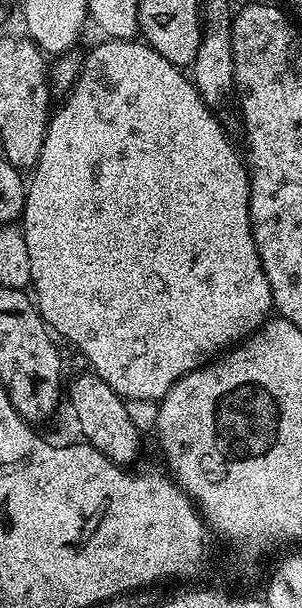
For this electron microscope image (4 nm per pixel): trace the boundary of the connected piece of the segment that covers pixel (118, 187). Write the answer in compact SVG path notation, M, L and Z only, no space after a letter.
M115 39L101 40L101 45L96 45L89 51L85 57L82 57L80 73L76 77L76 81L72 84L71 89L67 92L64 106L57 108L51 114L48 130L46 131L46 139L42 143L42 151L40 158L36 160L34 168L31 170L32 181L27 182L26 192L24 195L24 211L22 214L22 228L24 230L24 238L26 239L26 251L30 254L30 275L32 276L31 288L36 289L34 292L34 300L36 308L40 310L44 321L48 324L49 330L57 338L65 337L82 356L88 360L87 368L105 381L109 387L116 392L120 397L127 399L129 402L135 401L152 401L159 402L161 397L164 397L170 387L180 377L185 377L190 371L199 369L201 365L207 365L217 355L223 354L229 347L235 346L237 343L249 338L265 321L269 320L270 314L273 312L272 296L270 295L270 283L266 279L266 275L262 271L262 263L258 259L258 251L254 243L254 235L250 227L250 211L248 210L248 199L250 191L248 187L248 166L245 158L236 154L236 149L232 146L232 141L229 134L226 132L223 125L220 124L220 118L209 105L200 97L199 91L192 84L189 74L185 72L181 66L172 65L162 55L158 55L158 51L154 51L147 43L140 39L129 39L126 41L118 41Z

